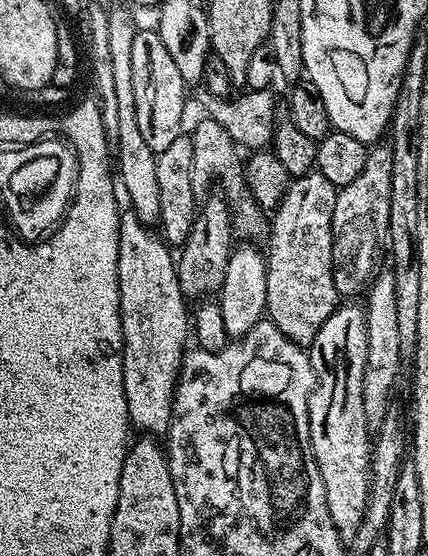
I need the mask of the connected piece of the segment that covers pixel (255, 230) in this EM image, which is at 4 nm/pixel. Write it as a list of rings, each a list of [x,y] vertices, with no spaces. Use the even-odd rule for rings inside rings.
[[[203,118],[202,120],[196,126],[195,132],[192,131],[190,133],[190,138],[193,142],[193,166],[191,167],[193,182],[197,186],[203,186],[203,184],[209,183],[210,180],[220,180],[229,191],[241,192],[243,196],[237,197],[235,204],[233,200],[234,231],[238,235],[240,232],[243,238],[253,238],[249,236],[259,235],[262,237],[265,232],[265,212],[255,203],[254,197],[250,194],[243,194],[247,192],[247,181],[245,179],[245,164],[241,156],[239,160],[240,149],[224,126],[218,125],[217,122],[208,118]]]

